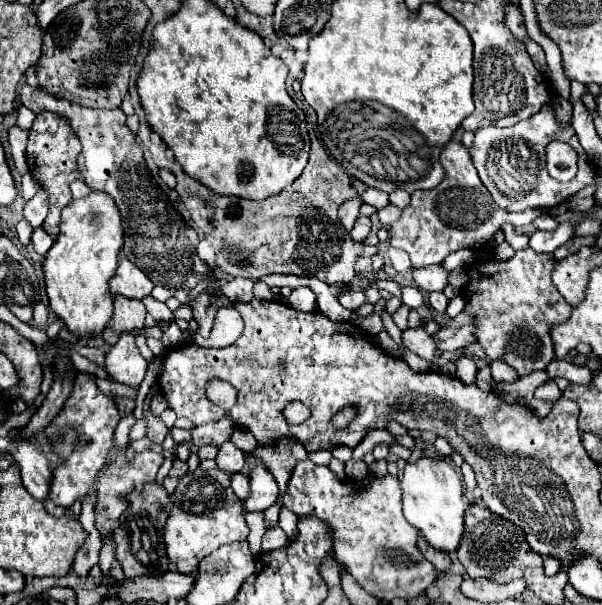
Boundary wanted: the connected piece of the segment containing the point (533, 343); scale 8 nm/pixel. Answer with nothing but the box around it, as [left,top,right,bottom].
[466,247,572,377]

